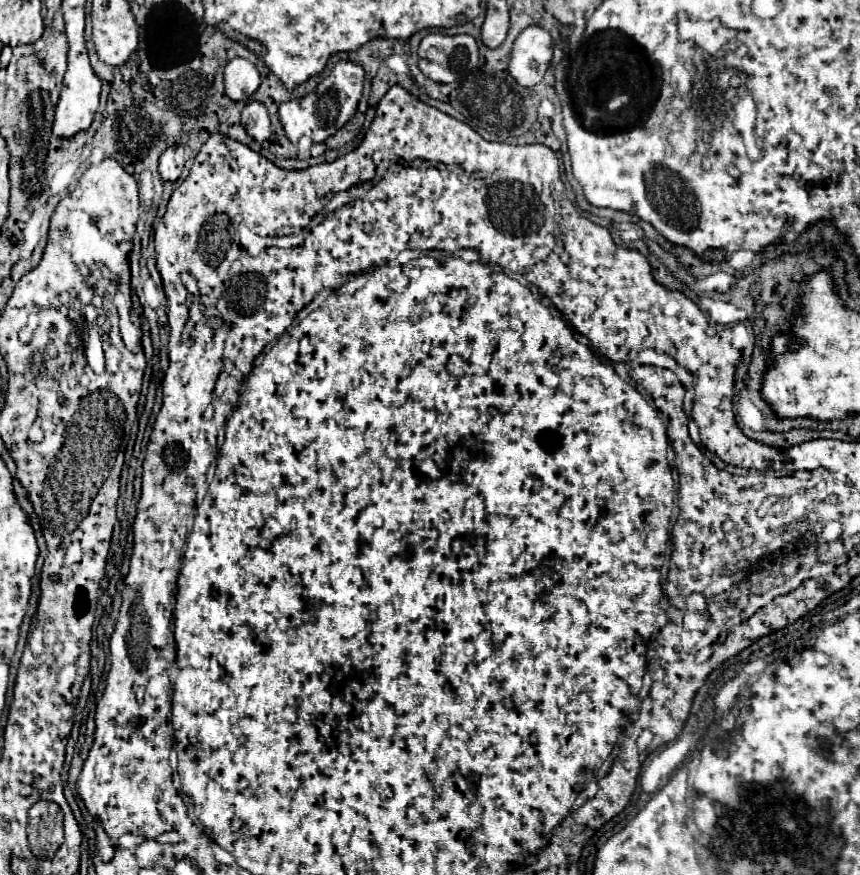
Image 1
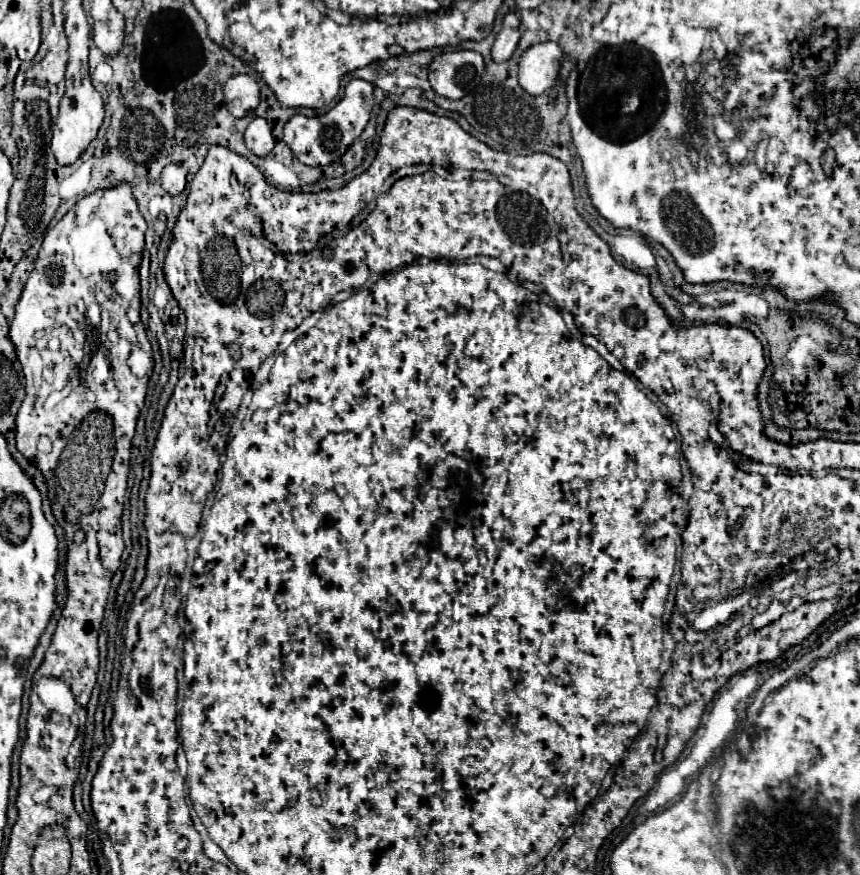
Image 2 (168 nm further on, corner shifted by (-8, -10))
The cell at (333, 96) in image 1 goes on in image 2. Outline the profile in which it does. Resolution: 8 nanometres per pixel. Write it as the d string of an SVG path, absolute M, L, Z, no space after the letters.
M352 79L344 89L344 97L326 115L322 117L294 115L284 127L284 143L306 165L328 165L336 161L364 131L374 105L372 91L374 91L372 83L364 79Z

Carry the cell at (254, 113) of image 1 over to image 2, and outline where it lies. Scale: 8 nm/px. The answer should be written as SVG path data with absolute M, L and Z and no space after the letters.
M256 117L248 129L246 129L246 147L258 155L258 157L266 157L272 153L274 149L274 135L272 135L272 129L268 125L266 119L262 117Z

